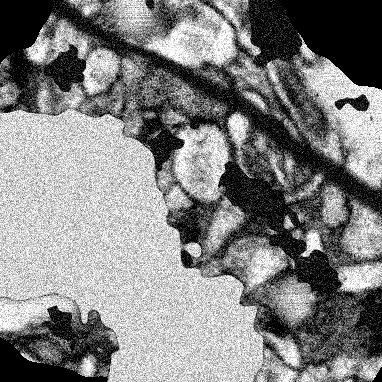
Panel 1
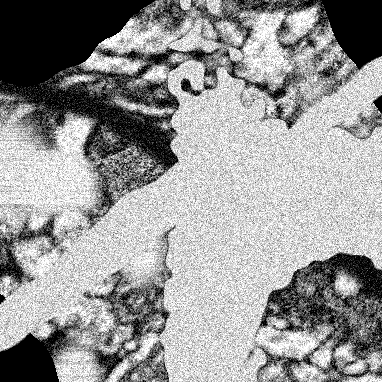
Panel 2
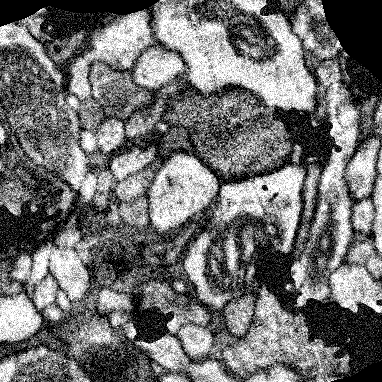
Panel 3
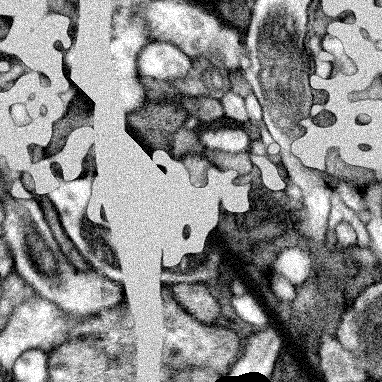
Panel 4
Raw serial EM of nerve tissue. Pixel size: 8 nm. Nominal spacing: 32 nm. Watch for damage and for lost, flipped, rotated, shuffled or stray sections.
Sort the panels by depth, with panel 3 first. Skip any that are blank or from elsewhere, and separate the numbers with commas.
3, 4, 2, 1

